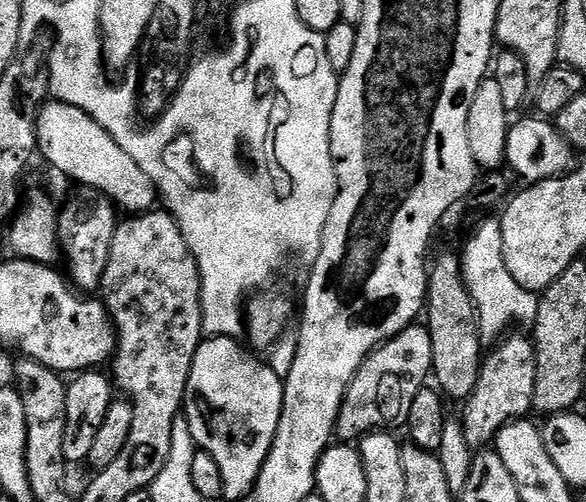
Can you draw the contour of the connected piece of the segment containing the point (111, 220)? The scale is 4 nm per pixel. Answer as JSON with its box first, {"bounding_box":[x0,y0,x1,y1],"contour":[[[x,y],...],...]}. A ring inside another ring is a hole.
{"bounding_box":[58,187,118,294],"contour":[[[73,187],[73,192],[59,205],[58,238],[63,259],[68,259],[67,279],[73,288],[84,294],[101,287],[106,262],[110,258],[110,250],[114,242],[114,234],[118,223],[118,209],[106,194],[93,188]]]}

